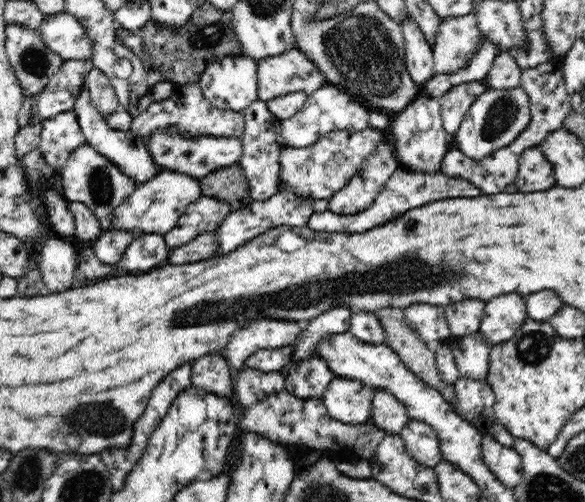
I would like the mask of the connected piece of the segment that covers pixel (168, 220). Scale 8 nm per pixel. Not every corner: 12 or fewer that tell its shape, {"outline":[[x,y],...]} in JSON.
{"outline":[[166,168],[114,210],[110,228],[165,235],[201,196]]}

